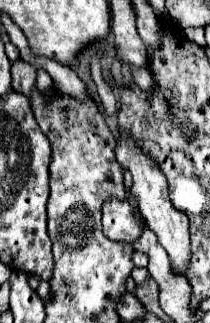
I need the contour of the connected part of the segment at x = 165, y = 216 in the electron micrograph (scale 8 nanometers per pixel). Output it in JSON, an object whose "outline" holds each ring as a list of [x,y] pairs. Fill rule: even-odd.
{"outline":[[[121,138],[117,148],[115,148],[115,154],[117,154],[117,162],[129,170],[133,174],[133,186],[129,188],[131,194],[139,200],[139,212],[143,214],[147,226],[155,232],[159,244],[165,248],[169,260],[171,260],[171,272],[173,274],[183,274],[187,268],[189,268],[189,262],[191,262],[191,246],[189,246],[189,218],[185,212],[177,210],[171,200],[169,200],[169,192],[167,192],[167,180],[163,176],[163,172],[157,168],[157,164],[147,156],[143,154],[135,142],[129,138]]]}

